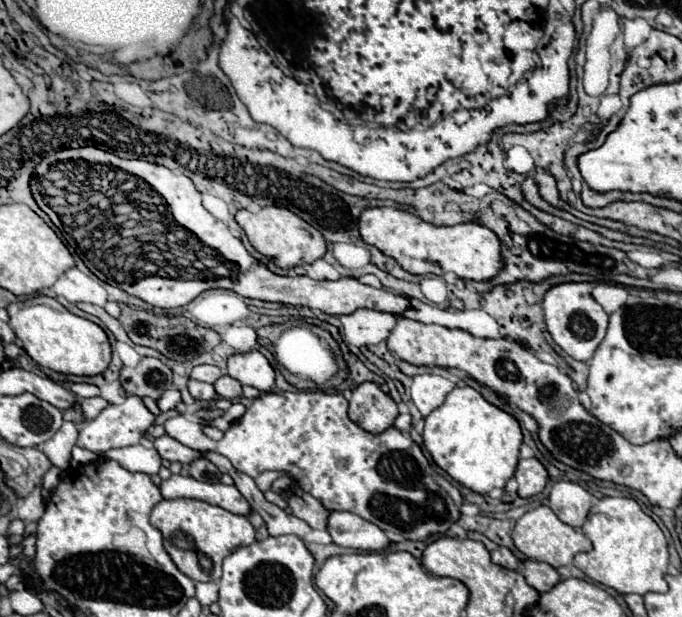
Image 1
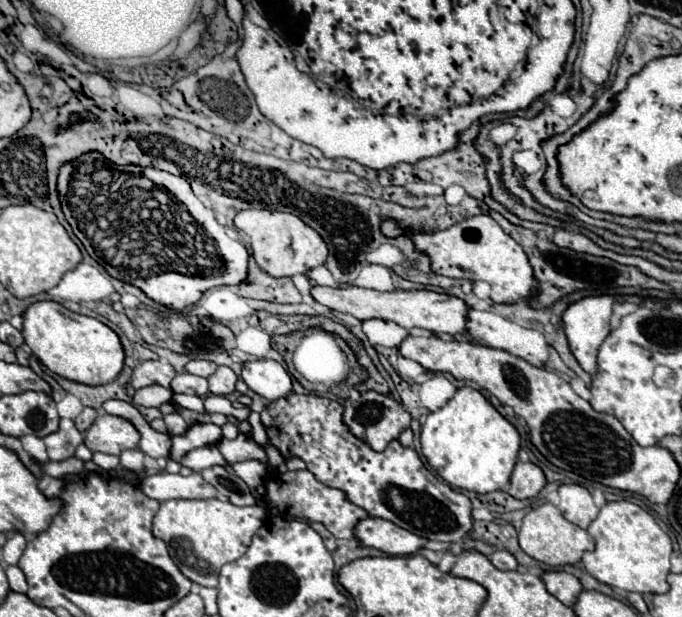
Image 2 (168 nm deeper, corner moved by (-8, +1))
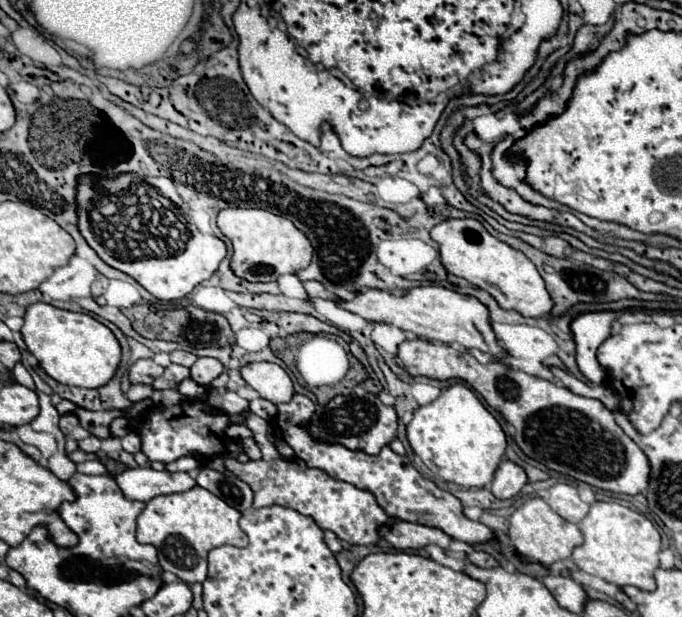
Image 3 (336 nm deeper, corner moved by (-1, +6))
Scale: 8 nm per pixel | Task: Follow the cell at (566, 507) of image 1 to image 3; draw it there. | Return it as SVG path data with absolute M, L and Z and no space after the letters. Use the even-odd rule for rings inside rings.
M567 483L553 485L549 489L547 503L555 513L559 513L569 523L579 523L589 511L589 505L579 499L577 489L573 485L567 485Z

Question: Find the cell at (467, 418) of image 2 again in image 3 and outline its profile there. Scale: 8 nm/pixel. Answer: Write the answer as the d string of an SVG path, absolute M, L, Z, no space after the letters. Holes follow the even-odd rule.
M463 383L451 385L433 403L419 407L407 425L407 439L431 473L461 487L487 487L507 447L505 433L497 419Z

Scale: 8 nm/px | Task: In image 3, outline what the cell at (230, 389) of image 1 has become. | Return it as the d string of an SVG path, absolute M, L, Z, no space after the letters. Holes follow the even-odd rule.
M199 357L195 361L195 365L191 367L191 379L195 379L195 383L199 383L199 385L211 385L211 381L217 379L223 371L225 371L225 367L217 359Z

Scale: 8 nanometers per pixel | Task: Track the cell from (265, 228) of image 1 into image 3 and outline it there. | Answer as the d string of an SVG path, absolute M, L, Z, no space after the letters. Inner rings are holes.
M229 207L219 213L217 225L233 241L231 267L235 275L247 281L275 281L279 275L297 273L311 263L313 247L309 239L281 215L263 209Z

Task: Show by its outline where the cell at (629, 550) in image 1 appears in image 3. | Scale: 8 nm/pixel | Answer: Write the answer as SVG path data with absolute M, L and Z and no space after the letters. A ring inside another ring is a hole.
M597 501L579 523L579 529L585 541L573 549L571 559L581 571L603 577L619 587L633 585L643 591L653 591L657 587L653 571L659 567L661 535L647 517L615 501Z

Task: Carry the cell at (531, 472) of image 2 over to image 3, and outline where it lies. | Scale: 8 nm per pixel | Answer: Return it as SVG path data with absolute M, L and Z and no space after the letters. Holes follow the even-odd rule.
M503 459L499 463L499 469L497 469L495 479L491 483L491 493L497 499L511 499L523 489L525 483L527 483L525 469L509 459Z

